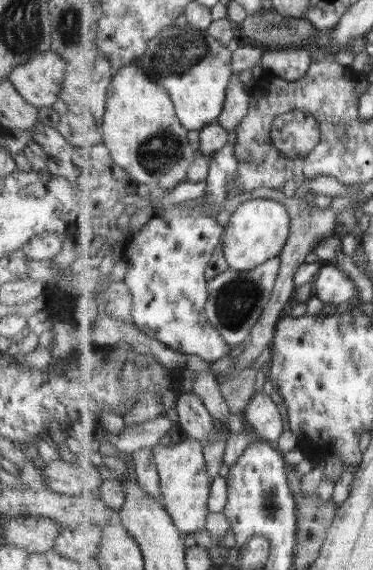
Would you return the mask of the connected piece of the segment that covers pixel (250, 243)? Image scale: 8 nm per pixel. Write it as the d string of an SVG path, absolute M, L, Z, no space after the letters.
M255 199L242 203L232 215L224 239L225 255L232 269L253 271L270 259L282 256L294 235L294 217L287 204L275 199Z

